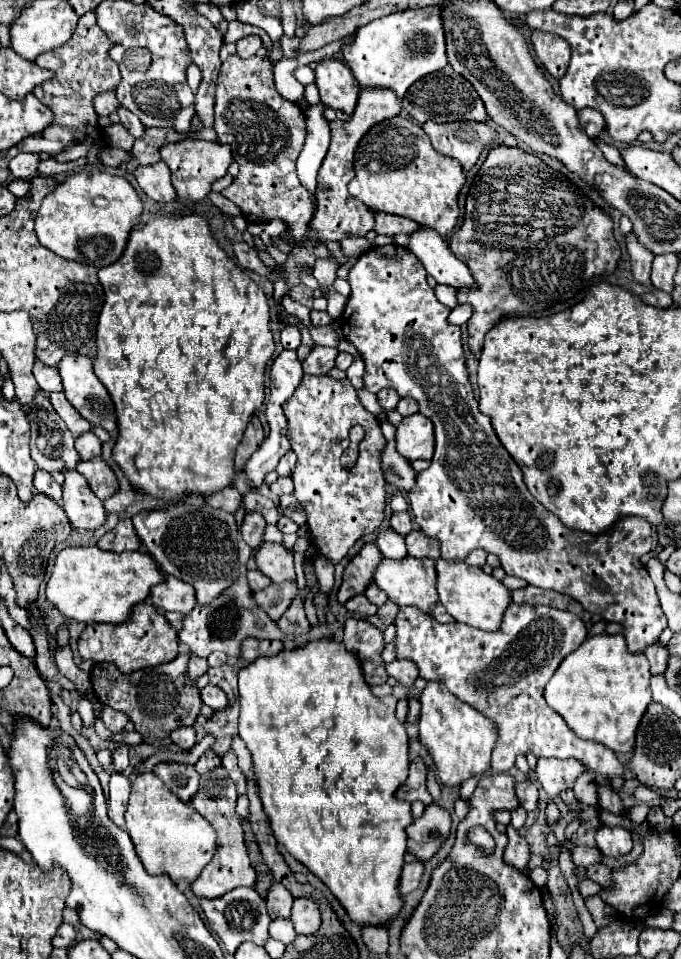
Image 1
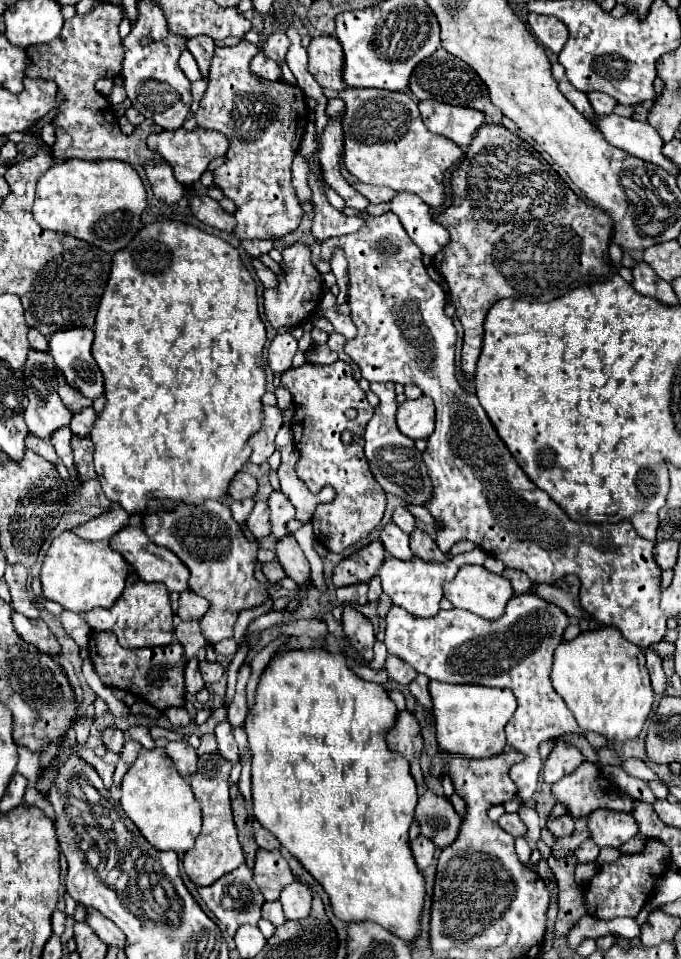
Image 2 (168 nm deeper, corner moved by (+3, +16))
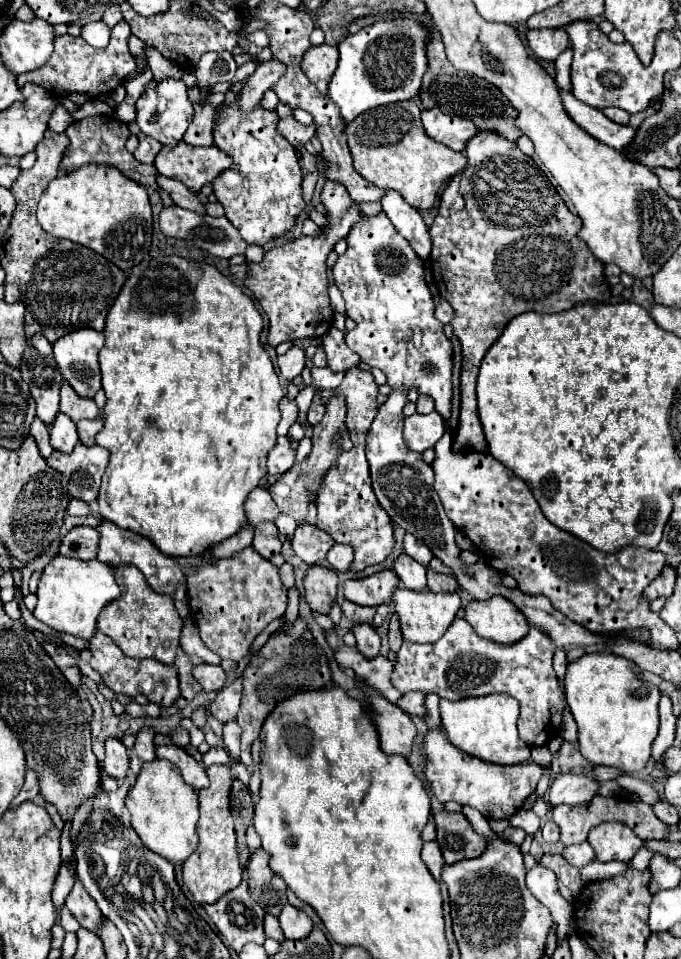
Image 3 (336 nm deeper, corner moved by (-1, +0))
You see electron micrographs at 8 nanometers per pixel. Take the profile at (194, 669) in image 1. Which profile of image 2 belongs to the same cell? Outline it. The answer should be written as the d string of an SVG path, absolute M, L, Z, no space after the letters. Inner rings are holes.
M195 656L187 660L187 666L185 666L185 686L187 686L189 694L197 694L205 686L205 682L201 678L201 672L199 672L199 660Z

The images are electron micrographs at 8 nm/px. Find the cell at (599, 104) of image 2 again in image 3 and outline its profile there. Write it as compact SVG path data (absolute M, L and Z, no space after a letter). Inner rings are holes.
M605 108L603 110L603 114L607 116L607 118L611 118L613 122L619 122L619 124L627 124L629 122L629 114L625 112L625 110L621 110L621 108Z

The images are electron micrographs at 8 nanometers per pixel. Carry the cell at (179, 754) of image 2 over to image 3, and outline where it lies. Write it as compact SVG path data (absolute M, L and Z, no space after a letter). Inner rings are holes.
M171 744L169 746L157 746L157 756L167 758L173 764L177 764L183 780L189 786L193 786L195 790L201 790L209 784L205 768L201 764L197 764L197 760L191 754L187 754L183 748L177 748L177 746L171 746Z

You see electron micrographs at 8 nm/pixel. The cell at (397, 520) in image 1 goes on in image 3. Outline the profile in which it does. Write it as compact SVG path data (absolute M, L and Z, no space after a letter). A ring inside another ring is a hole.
M405 534L405 552L413 558L413 560L417 560L419 564L423 564L423 566L427 566L431 560L433 560L433 556L431 556L431 550L423 544L423 542L419 542L419 540L415 540L415 536L411 536L411 534Z

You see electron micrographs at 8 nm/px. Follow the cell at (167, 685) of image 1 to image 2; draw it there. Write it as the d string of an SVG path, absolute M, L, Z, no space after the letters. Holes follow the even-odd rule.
M93 632L89 638L89 658L101 682L109 688L119 688L133 694L135 698L143 698L147 704L161 712L171 706L179 708L185 704L185 654L179 642L171 642L159 648L125 650L119 646L111 632Z

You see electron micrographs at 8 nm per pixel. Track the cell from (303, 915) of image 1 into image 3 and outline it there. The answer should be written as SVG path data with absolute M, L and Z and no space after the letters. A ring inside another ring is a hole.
M287 904L281 910L279 920L281 920L281 928L283 928L283 934L287 940L303 940L313 928L311 918L303 910L299 910L291 904Z

